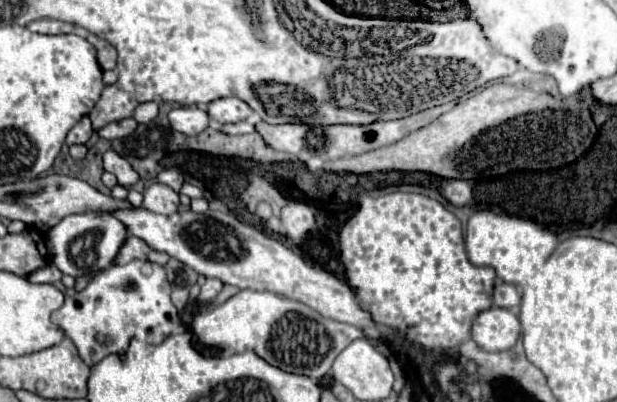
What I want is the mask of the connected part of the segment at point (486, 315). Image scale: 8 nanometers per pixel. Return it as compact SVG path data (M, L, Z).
M497 306L483 310L473 322L473 340L487 352L509 350L511 346L515 346L519 334L519 316Z

